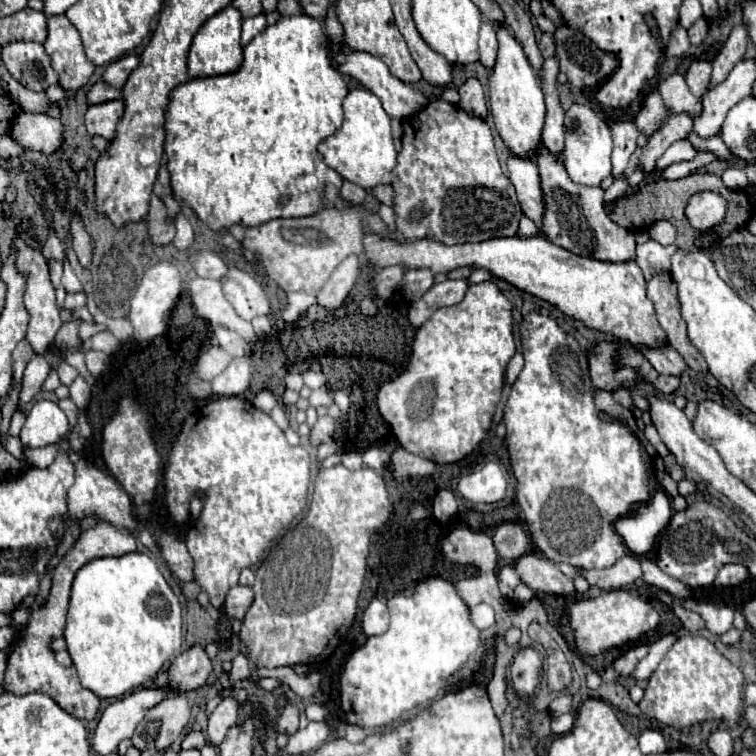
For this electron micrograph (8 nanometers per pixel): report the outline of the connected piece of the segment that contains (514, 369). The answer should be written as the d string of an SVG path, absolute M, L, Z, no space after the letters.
M516 352L514 354L514 358L510 360L510 364L508 364L508 370L506 370L506 378L504 378L504 382L510 386L510 384L514 384L514 380L516 380L516 376L520 374L520 370L522 370L522 366L524 366L524 358L522 358L522 354L520 352Z

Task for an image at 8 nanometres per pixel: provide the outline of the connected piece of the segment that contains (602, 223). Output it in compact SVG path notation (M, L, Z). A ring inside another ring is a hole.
M542 148L540 154L536 156L540 178L542 178L542 190L544 190L544 200L546 200L546 214L544 214L544 234L550 242L556 242L558 246L564 246L566 250L602 260L602 262L630 262L636 260L636 244L634 236L614 224L606 212L604 212L604 188L600 186L582 186L576 184L568 178L564 166L546 150ZM578 208L582 210L582 216L586 222L578 222Z

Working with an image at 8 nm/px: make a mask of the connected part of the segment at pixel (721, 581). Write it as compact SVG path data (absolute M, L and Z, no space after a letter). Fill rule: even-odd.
M728 564L728 566L724 566L720 572L718 572L718 576L716 576L716 580L714 580L714 588L734 588L734 586L740 586L744 580L748 578L748 572L744 570L744 566L740 566L740 564Z

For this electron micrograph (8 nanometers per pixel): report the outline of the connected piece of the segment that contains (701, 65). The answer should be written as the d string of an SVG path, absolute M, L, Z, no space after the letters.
M698 60L690 66L690 70L686 74L686 84L694 96L706 94L710 72L712 72L712 66L710 66L710 62L704 62L704 60Z

